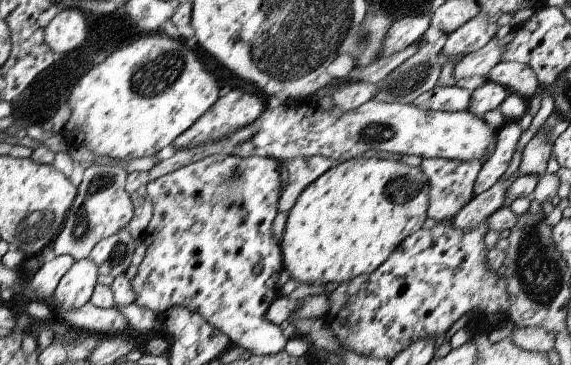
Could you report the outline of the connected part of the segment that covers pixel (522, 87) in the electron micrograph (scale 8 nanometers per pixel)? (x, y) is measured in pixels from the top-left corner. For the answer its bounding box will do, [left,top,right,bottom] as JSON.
[487,61,540,103]

